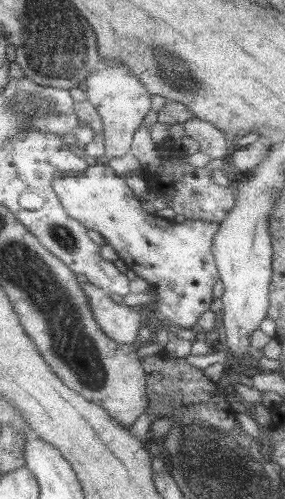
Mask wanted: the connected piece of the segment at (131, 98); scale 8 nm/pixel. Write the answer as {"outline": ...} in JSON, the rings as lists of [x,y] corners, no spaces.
{"outline":[[[99,56],[100,67],[92,70],[83,84],[86,92],[86,100],[89,101],[98,112],[102,120],[102,136],[104,138],[104,156],[106,162],[115,157],[121,157],[130,152],[132,136],[139,128],[141,120],[149,112],[149,93],[133,77],[123,63],[117,63],[113,59],[103,59]]]}

